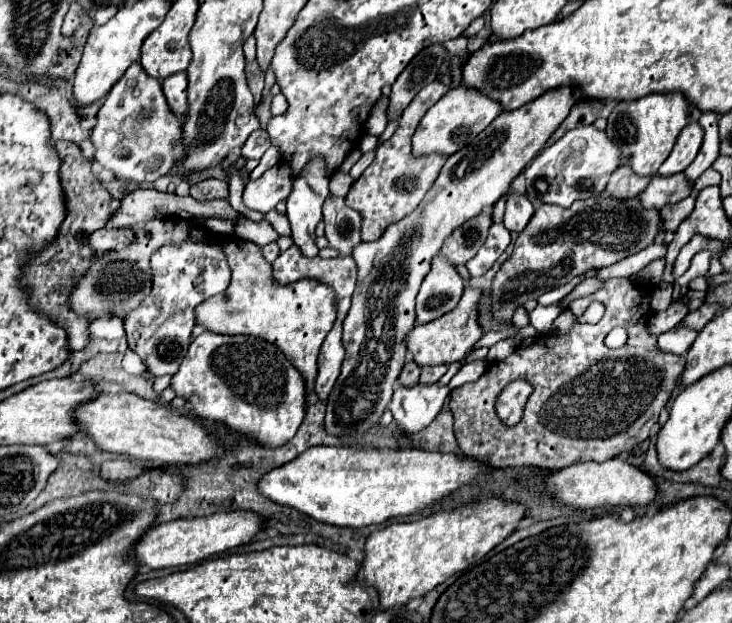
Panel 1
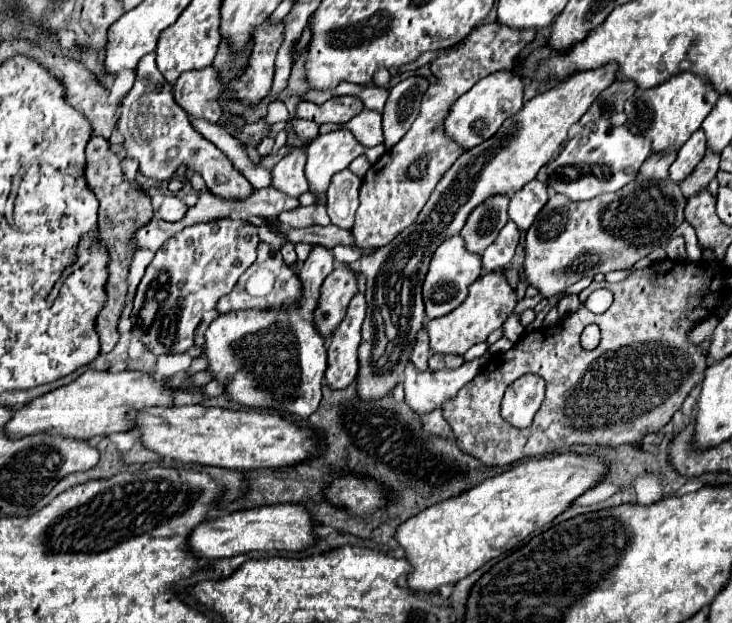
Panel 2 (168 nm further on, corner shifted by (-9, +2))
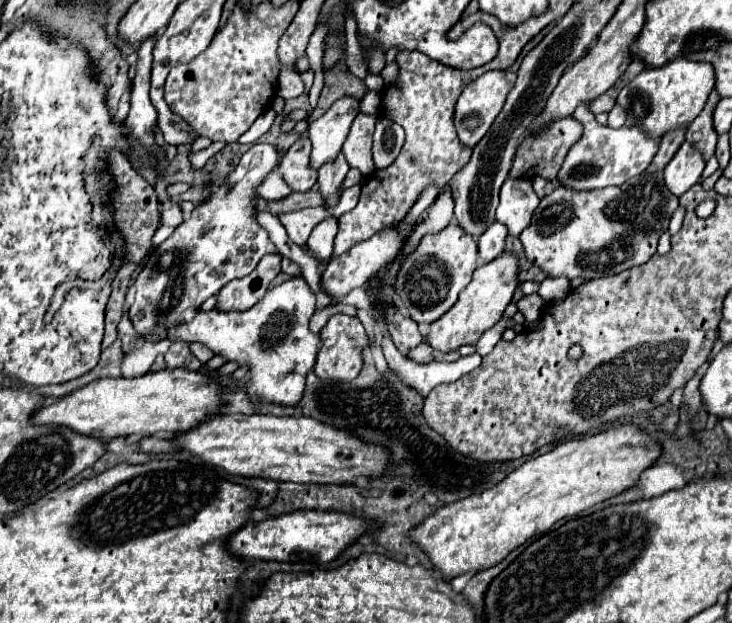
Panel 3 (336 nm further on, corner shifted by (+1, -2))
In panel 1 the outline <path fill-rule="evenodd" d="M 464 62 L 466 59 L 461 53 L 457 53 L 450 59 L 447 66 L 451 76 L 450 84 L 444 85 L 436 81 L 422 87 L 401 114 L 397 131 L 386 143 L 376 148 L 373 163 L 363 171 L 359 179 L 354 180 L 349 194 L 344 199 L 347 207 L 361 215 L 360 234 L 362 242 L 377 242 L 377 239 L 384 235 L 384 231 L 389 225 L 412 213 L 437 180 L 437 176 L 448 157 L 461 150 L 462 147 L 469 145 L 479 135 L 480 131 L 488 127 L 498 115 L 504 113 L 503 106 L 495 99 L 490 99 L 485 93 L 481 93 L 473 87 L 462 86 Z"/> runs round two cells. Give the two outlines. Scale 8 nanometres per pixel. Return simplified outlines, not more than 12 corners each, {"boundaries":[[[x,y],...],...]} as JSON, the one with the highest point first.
{"boundaries":[[[461,53],[450,84],[422,87],[397,131],[344,199],[361,215],[362,242],[415,210],[448,157],[413,155],[428,109],[462,86]],[[450,89],[428,109],[412,154],[449,157],[501,113],[478,89]]]}

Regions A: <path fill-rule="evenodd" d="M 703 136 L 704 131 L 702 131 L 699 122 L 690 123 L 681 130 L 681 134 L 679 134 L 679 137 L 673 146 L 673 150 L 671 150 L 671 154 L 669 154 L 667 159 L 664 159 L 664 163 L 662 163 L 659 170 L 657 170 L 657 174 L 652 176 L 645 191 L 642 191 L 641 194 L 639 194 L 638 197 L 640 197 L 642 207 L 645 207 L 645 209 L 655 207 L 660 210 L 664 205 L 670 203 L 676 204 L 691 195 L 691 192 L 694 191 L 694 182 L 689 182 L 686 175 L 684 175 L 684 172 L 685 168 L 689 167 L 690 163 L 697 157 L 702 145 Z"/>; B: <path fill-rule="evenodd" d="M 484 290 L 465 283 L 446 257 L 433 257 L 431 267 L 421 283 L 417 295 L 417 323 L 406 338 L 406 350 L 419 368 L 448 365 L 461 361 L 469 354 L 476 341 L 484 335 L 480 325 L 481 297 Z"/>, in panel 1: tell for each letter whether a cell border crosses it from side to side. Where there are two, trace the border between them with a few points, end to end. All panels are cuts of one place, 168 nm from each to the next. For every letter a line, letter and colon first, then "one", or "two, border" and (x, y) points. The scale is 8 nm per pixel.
A: two, border (683, 172), (677, 172), (668, 176), (657, 174)
B: two, border (466, 283), (457, 304), (440, 316), (425, 323)

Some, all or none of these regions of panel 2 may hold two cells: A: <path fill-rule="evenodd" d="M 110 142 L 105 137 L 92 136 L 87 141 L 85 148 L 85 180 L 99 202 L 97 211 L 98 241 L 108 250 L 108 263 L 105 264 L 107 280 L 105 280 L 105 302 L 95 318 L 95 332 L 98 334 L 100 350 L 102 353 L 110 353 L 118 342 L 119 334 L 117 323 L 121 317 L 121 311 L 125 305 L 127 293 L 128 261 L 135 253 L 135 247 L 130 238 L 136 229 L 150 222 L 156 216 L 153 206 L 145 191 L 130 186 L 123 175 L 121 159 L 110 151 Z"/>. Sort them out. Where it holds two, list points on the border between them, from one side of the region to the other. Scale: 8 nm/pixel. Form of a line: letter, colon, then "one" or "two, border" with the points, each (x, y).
A: one

